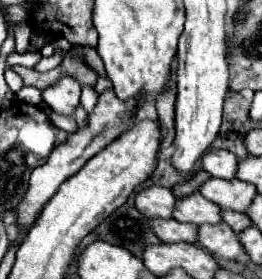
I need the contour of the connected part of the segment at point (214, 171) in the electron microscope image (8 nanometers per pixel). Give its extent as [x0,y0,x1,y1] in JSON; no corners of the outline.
[202,150,238,180]

